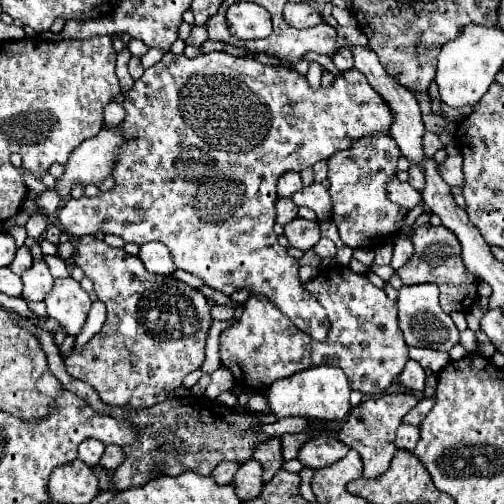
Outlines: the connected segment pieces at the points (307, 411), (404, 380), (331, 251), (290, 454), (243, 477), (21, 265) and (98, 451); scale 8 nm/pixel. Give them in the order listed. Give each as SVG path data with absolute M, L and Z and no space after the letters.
M314 366L312 370L304 370L300 374L294 374L292 378L284 378L280 382L274 382L268 388L268 406L276 414L276 418L286 416L302 416L302 418L314 418L314 420L344 420L350 406L350 384L346 380L346 374L336 366Z
M408 360L408 364L404 366L402 374L398 376L398 382L400 382L404 388L412 390L412 392L422 392L422 390L424 390L424 378L426 378L424 368L422 368L418 362Z
M320 238L320 242L314 246L314 252L322 258L334 258L336 256L336 246L328 238Z
M284 434L280 436L280 444L282 444L282 458L288 462L288 460L294 460L298 456L298 450L300 446L308 440L308 434Z
M248 460L248 462L240 464L232 486L236 488L236 494L242 502L256 498L264 486L262 484L262 466L256 460Z
M22 246L22 248L18 248L16 250L16 258L14 258L14 262L10 264L10 268L14 270L14 274L22 274L24 270L28 270L30 266L32 266L32 256L30 256L30 250L26 248L26 246Z
M88 438L78 446L78 458L84 460L88 466L98 466L102 454L104 454L104 444L100 440Z

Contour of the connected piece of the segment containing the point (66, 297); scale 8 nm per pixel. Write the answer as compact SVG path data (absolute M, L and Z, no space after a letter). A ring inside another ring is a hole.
M74 278L56 280L52 292L46 296L44 302L48 306L48 316L56 318L72 336L82 330L92 306L88 292L84 292Z

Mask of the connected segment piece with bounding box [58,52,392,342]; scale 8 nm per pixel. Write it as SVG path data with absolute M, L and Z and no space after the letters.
M166 52L164 58L148 68L140 80L134 82L134 86L128 90L126 100L122 102L126 116L120 122L122 134L124 134L124 144L114 160L114 188L108 192L100 192L98 196L82 196L78 200L68 198L64 200L64 204L58 210L58 220L62 224L62 228L70 234L70 236L84 236L84 234L98 234L100 230L104 234L114 234L120 236L124 242L134 242L134 244L146 244L150 240L158 240L162 244L168 246L168 250L172 252L174 264L180 270L186 270L190 274L196 274L204 280L206 286L230 296L232 292L240 290L240 288L250 288L252 294L262 294L266 298L272 300L274 306L280 306L280 310L304 332L308 332L314 340L324 340L328 334L328 318L324 314L324 308L320 306L320 302L316 302L316 298L312 298L306 290L302 290L302 282L298 280L298 264L294 258L290 258L286 254L286 248L282 248L276 240L274 234L274 224L276 224L276 182L282 174L286 172L302 172L308 166L314 166L318 160L326 160L330 158L334 152L346 150L352 142L360 140L362 136L368 134L378 134L378 132L390 132L390 124L392 124L392 114L388 110L388 104L382 102L380 94L376 94L376 90L368 84L366 76L356 70L344 70L342 74L338 74L332 82L332 86L328 88L318 88L312 90L306 76L298 74L296 70L290 68L280 68L280 66L268 66L258 62L256 58L236 58L232 54L226 52L208 52L208 54L200 54L196 58L186 58L184 54L176 56L172 52Z

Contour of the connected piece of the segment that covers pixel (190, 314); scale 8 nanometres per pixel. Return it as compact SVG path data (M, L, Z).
M80 240L74 264L92 280L98 298L108 308L108 320L80 352L72 348L64 358L68 374L96 388L108 406L132 410L164 402L186 374L204 362L206 334L212 324L208 300L174 276L148 274L138 256L110 248L102 240Z

